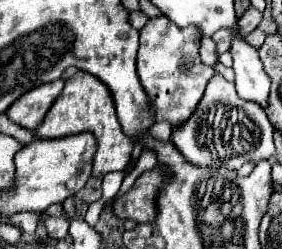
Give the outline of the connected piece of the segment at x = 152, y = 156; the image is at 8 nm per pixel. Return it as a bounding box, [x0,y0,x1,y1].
[120,149,158,194]

